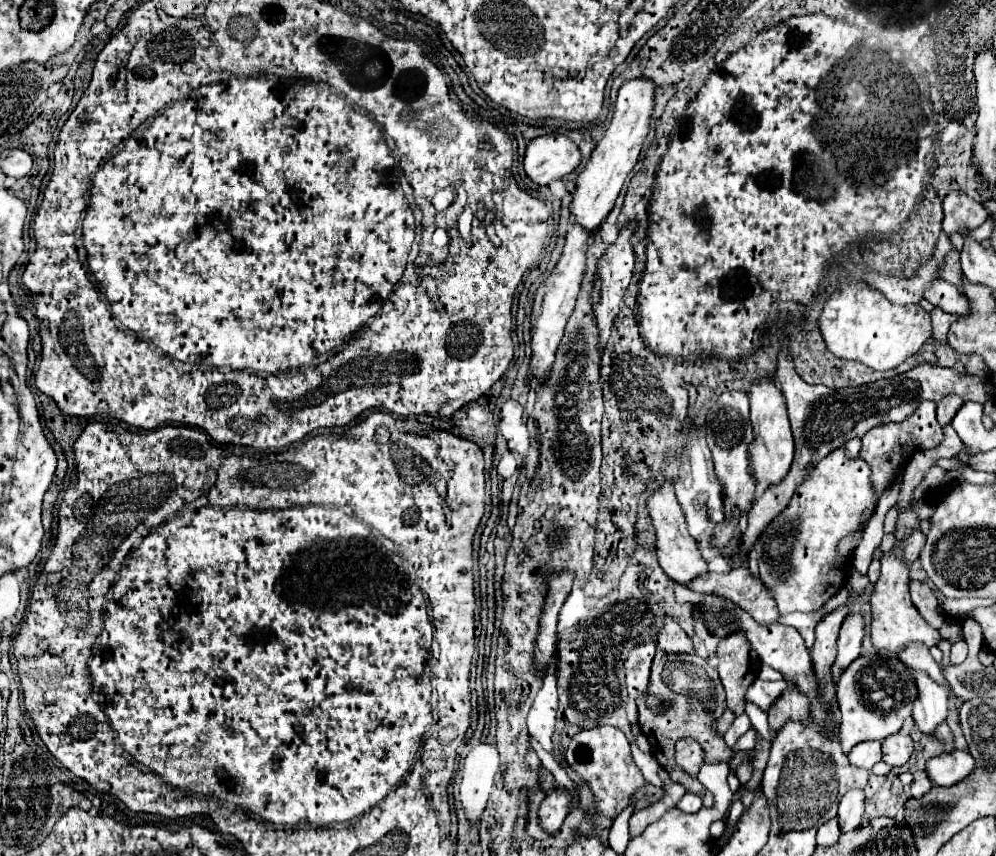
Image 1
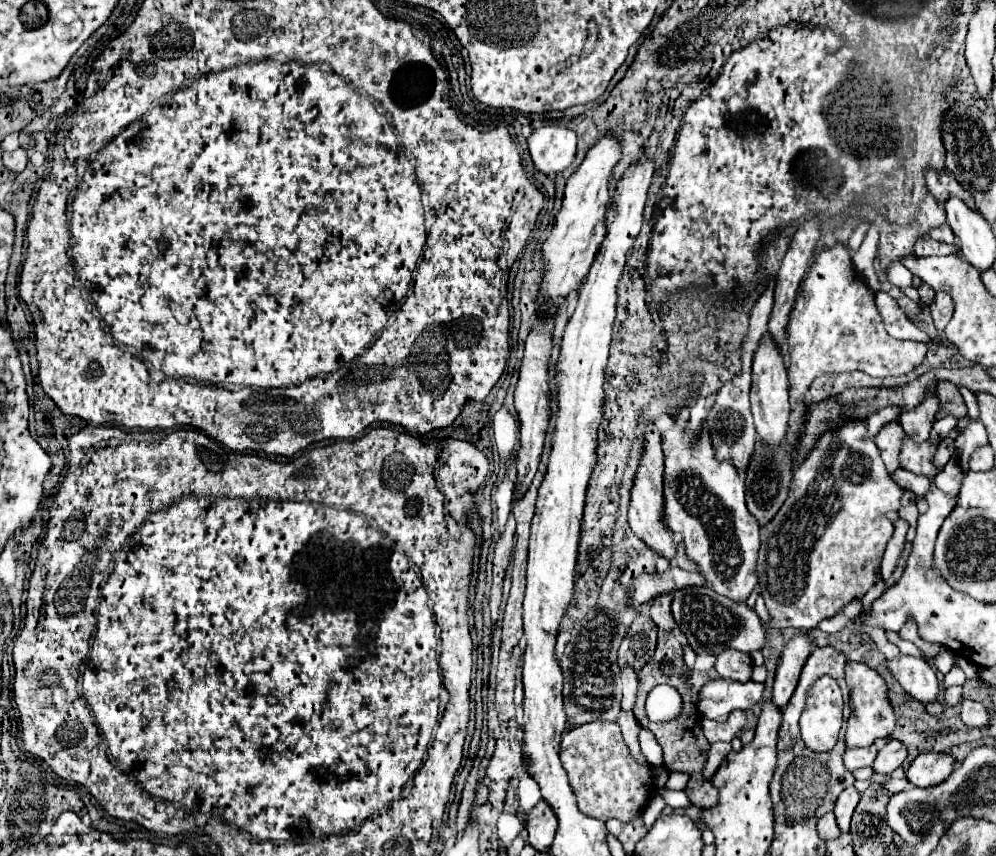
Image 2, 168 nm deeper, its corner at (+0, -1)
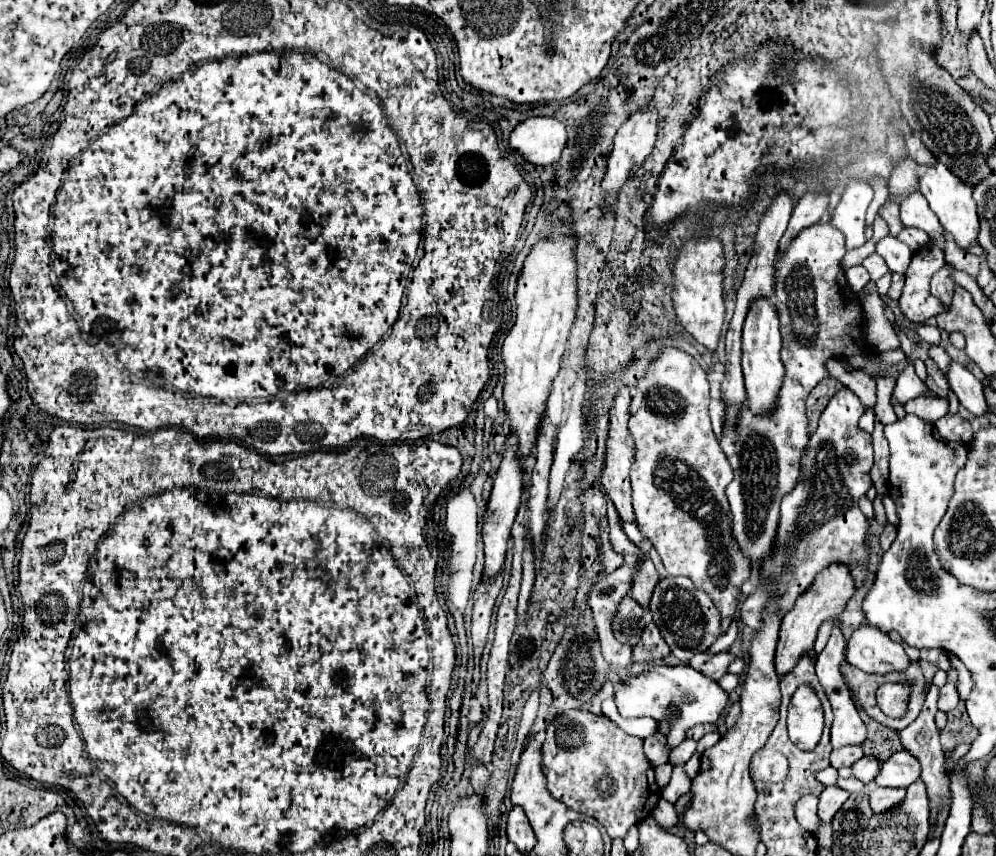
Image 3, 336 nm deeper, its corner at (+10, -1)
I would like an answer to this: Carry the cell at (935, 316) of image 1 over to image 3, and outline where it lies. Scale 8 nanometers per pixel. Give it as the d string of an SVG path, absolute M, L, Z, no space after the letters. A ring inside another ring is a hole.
M945 264L931 276L931 294L937 296L943 304L951 304L951 296L955 290L955 280L951 276L951 270L953 266Z

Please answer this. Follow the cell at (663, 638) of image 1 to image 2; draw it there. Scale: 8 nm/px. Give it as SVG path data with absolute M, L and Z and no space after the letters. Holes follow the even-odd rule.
M661 594L651 602L651 620L661 628L661 630L673 630L675 628L675 618L671 616L671 596Z

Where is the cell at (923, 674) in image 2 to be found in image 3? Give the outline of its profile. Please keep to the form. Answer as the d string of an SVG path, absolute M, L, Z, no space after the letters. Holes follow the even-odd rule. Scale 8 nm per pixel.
M863 624L851 634L845 646L845 658L867 674L903 672L909 666L903 646L879 628L873 628L873 624Z

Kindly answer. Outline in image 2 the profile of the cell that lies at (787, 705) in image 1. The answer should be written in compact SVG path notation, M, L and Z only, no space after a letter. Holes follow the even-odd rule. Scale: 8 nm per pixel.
M793 636L777 664L775 684L773 684L773 704L783 710L795 692L795 684L799 680L801 668L811 654L811 638L809 636Z

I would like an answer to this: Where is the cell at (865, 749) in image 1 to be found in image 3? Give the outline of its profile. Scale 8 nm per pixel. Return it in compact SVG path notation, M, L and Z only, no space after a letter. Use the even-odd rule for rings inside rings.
M843 746L831 752L831 766L833 768L843 768L843 766L851 766L853 762L857 762L863 756L861 746Z

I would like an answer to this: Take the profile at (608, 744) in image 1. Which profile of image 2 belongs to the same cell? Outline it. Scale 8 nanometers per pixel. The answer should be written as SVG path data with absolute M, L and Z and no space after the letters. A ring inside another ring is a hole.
M597 720L573 728L563 736L559 756L583 814L603 822L609 818L629 822L635 816L641 816L649 802L653 776L649 768L631 758L617 722Z

